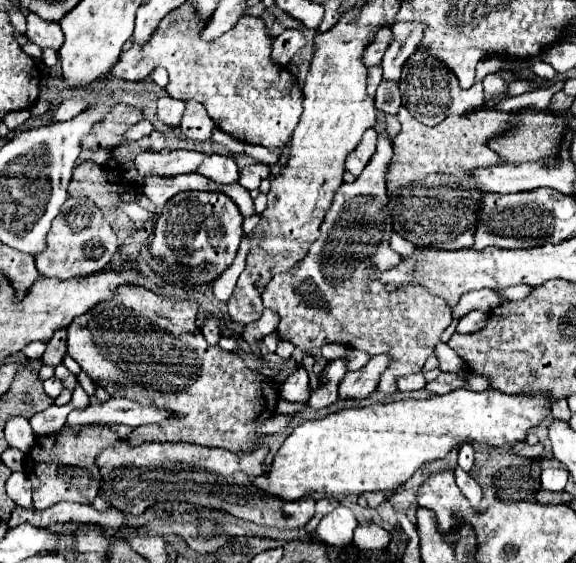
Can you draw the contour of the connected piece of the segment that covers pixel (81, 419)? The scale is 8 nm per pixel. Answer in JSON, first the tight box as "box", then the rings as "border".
{"box":[68,397,170,427],"border":[[[110,397],[104,403],[92,403],[84,409],[74,409],[68,415],[68,425],[128,425],[138,427],[142,423],[158,423],[170,413],[158,407],[144,407],[130,399]]]}

